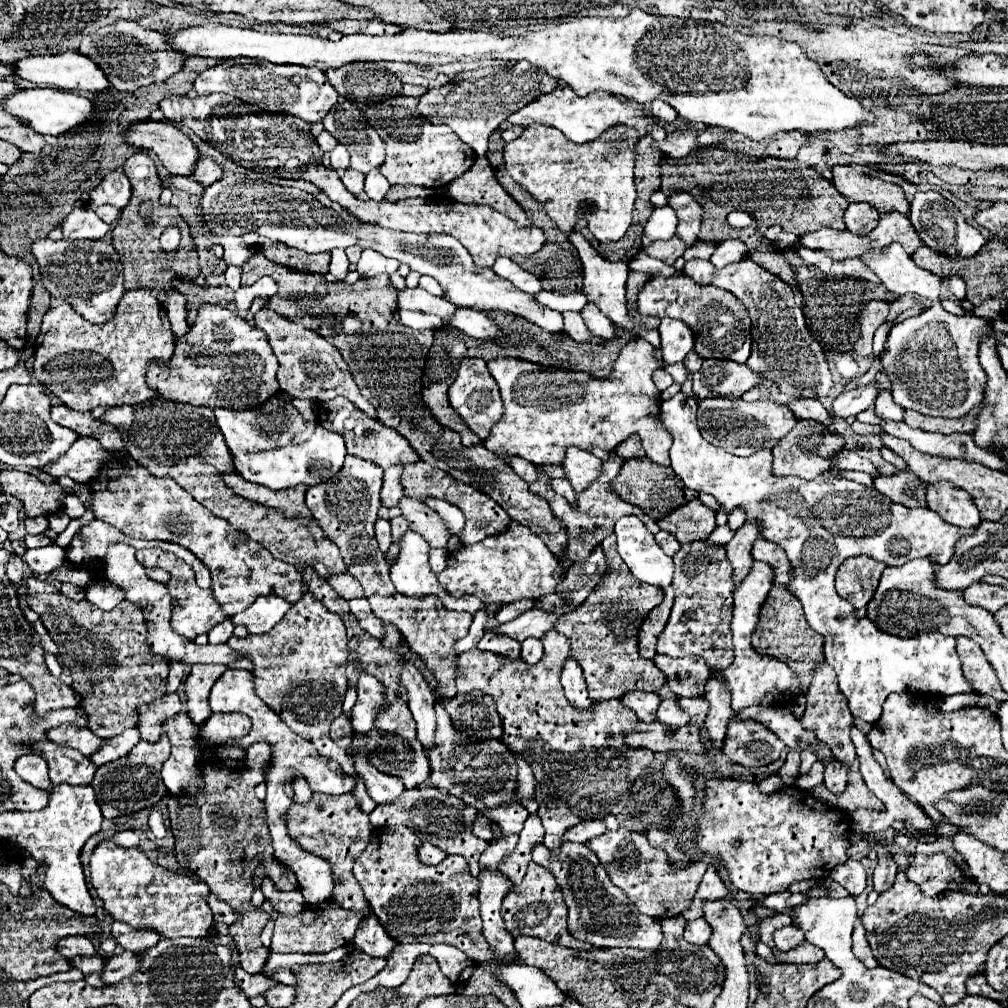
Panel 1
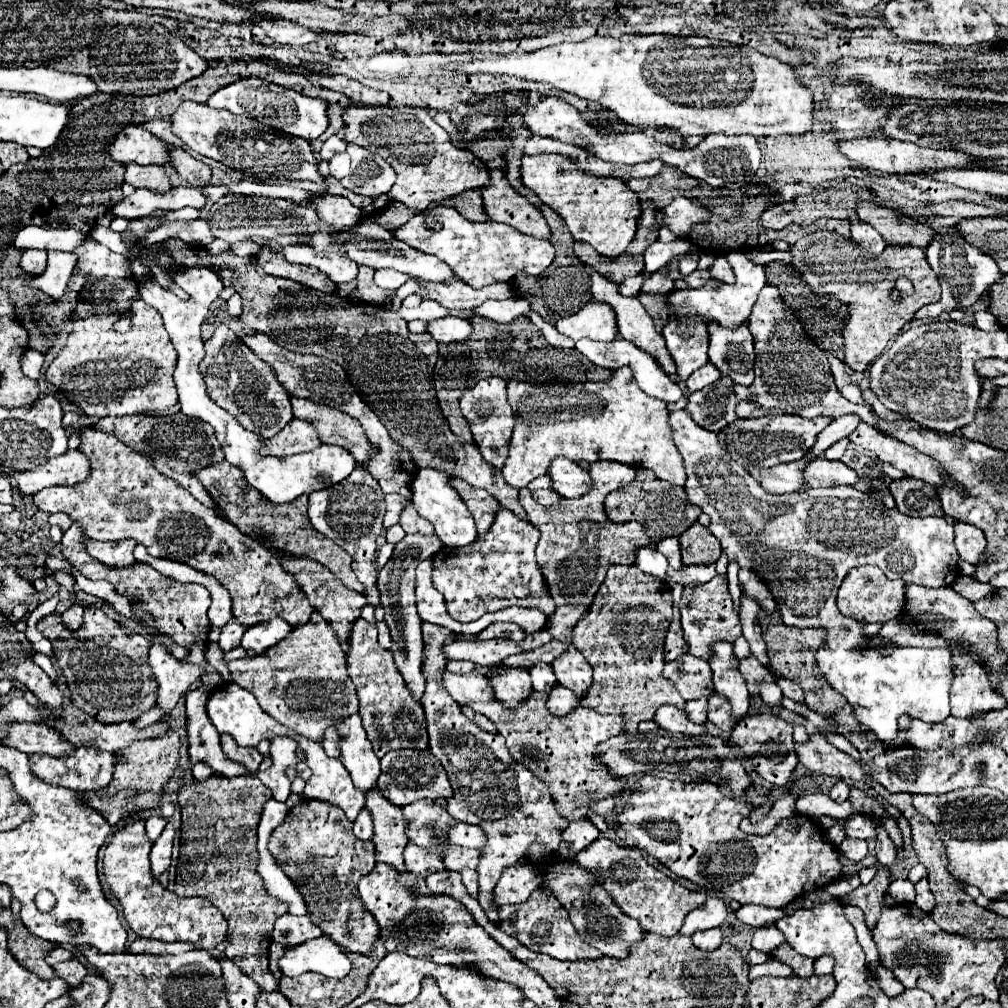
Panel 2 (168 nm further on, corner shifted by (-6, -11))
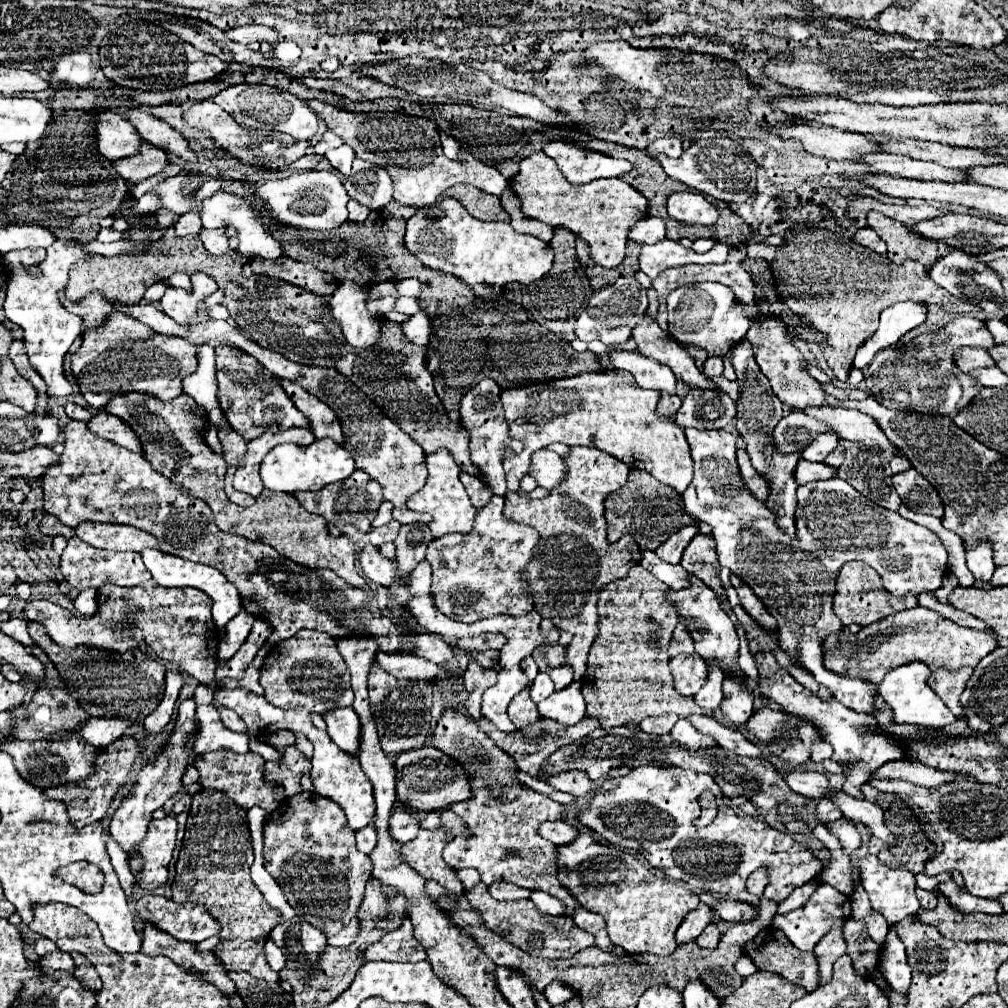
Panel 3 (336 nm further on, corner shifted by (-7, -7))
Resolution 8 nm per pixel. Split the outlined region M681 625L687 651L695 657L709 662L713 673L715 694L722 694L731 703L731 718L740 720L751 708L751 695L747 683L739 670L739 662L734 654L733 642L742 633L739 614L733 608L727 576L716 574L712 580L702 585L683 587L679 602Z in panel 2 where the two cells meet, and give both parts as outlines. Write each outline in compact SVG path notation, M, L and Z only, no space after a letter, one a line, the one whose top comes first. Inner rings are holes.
M716 574L708 583L683 587L679 605L687 651L704 661L710 661L712 643L717 641L734 642L736 637L742 633L739 614L735 613L733 599L729 593L727 576Z
M717 641L710 646L709 666L713 673L715 694L722 694L731 703L731 718L740 720L751 708L751 695L747 691L747 683L739 670L739 662L734 654L733 642Z

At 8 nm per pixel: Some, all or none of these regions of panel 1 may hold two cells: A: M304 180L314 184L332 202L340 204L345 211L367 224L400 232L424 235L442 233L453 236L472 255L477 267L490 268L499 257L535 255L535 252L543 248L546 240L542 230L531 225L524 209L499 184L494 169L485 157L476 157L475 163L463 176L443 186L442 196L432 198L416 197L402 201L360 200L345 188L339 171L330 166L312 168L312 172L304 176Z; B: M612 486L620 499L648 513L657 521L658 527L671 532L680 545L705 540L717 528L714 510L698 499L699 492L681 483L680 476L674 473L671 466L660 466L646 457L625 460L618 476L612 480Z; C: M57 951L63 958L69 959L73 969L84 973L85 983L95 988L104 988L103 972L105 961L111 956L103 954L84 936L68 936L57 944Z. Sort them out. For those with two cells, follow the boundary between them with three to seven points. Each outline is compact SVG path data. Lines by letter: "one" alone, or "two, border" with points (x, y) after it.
A: two, border (443, 195), (460, 202), (490, 205), (517, 224), (530, 225)
B: two, border (697, 498), (688, 500), (656, 520)
C: two, border (69, 959), (74, 955), (98, 954), (105, 960)

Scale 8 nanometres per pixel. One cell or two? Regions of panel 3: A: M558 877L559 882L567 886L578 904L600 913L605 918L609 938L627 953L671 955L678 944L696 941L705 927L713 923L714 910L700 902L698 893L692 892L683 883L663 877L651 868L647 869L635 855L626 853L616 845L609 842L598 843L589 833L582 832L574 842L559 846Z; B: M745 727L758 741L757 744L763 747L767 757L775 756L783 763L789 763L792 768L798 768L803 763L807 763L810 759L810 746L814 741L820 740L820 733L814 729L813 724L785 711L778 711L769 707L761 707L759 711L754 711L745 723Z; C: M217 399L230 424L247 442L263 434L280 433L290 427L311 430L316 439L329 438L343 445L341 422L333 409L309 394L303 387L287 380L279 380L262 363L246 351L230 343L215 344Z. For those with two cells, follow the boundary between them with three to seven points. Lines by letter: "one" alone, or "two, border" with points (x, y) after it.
A: two, border (699, 901), (674, 932), (674, 939), (678, 943)
B: one
C: two, border (281, 380), (280, 385), (284, 392), (306, 418), (308, 427)

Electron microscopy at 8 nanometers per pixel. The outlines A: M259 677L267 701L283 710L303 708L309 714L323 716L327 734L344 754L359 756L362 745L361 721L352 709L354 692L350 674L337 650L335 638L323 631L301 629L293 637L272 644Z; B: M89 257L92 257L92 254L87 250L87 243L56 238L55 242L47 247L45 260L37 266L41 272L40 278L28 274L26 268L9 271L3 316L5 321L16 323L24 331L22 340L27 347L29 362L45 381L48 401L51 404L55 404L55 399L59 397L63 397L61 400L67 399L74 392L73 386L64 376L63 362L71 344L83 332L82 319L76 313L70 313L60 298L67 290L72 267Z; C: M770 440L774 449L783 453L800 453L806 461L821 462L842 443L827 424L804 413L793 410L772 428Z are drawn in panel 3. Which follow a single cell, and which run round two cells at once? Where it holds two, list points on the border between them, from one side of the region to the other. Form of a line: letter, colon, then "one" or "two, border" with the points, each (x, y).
A: two, border (351, 707), (341, 706), (331, 709), (322, 715)
B: one
C: two, border (831, 431), (827, 430), (817, 434), (800, 453)

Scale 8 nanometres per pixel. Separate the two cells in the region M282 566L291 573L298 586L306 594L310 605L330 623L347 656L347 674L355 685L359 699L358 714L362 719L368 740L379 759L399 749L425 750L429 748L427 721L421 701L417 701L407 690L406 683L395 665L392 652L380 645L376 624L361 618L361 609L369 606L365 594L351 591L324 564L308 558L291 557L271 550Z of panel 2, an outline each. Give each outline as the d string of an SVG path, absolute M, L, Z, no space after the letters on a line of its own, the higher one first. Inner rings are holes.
M271 550L271 552L276 559L279 559L286 571L296 578L298 586L306 594L313 609L318 611L323 619L333 627L333 631L343 647L344 656L348 656L351 628L353 628L355 620L361 619L361 609L364 606L369 606L365 594L351 591L351 589L342 585L340 581L336 580L334 574L324 567L324 564L308 560L308 558L286 556L276 550Z
M357 619L351 628L349 639L350 652L347 656L347 674L355 685L359 699L358 714L362 719L364 730L368 740L371 741L373 751L379 759L387 753L399 751L399 749L425 750L429 748L429 736L427 733L427 721L421 701L417 701L407 690L406 683L395 665L392 652L380 645L377 638L376 624L367 623L364 619Z

